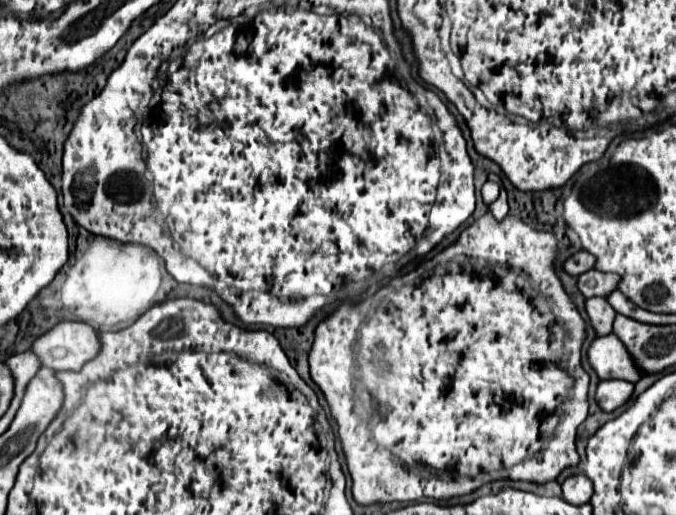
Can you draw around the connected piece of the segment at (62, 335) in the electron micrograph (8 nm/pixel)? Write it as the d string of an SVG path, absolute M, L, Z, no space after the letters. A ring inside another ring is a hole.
M63 321L35 339L31 351L41 361L41 367L53 371L79 371L99 353L99 339L91 325Z

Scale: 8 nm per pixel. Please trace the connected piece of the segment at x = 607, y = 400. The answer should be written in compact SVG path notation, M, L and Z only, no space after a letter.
M601 381L595 391L595 401L603 411L615 411L633 393L633 383L629 381Z

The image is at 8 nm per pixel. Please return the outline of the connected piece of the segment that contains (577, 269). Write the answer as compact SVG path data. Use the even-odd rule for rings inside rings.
M579 251L579 253L575 253L573 257L569 257L569 259L563 263L563 269L565 269L569 275L577 277L577 275L593 269L593 255L587 253L587 251Z

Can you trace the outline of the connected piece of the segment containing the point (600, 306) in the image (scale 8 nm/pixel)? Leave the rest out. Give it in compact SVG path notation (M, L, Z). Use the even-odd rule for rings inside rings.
M591 297L585 301L587 317L597 335L609 335L611 333L611 323L615 317L615 309L603 299L603 297Z

